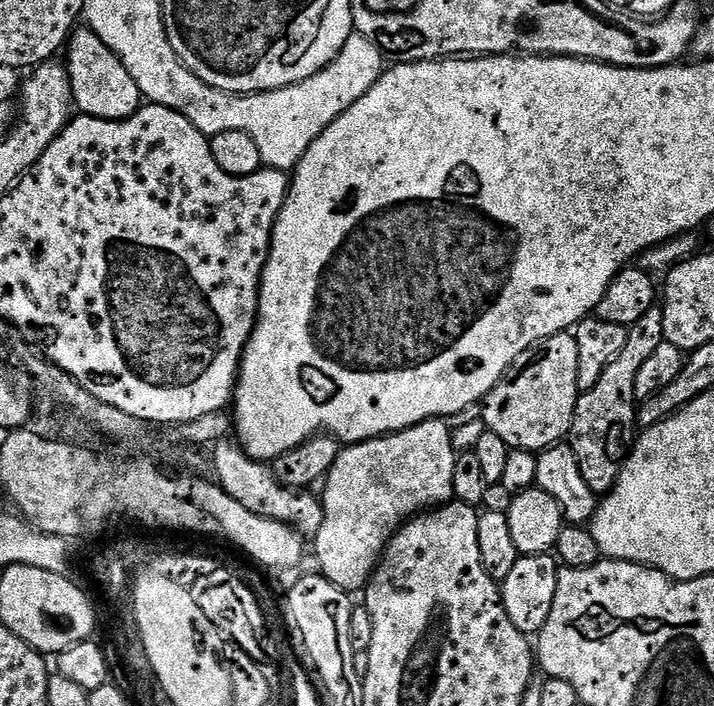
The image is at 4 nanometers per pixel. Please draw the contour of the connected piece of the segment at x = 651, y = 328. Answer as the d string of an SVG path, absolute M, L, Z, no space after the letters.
M654 306L646 310L646 314L638 318L638 322L628 325L628 337L622 354L618 354L618 358L614 358L614 362L610 362L610 366L602 370L602 378L598 378L598 382L594 382L588 392L580 393L576 403L570 443L574 458L578 458L578 470L582 470L582 478L586 478L586 486L590 486L590 490L597 494L611 492L624 468L624 461L638 439L638 370L642 370L642 362L648 361L654 350L658 350L658 346L666 342L663 317L663 307Z

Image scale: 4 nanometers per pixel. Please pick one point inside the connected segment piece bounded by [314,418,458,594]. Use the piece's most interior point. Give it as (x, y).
(375, 487)

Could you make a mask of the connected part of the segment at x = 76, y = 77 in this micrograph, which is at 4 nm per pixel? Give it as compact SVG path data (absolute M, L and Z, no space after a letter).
M82 26L75 29L66 45L66 67L71 82L73 105L86 116L125 120L142 106L143 96L121 60L94 32Z

